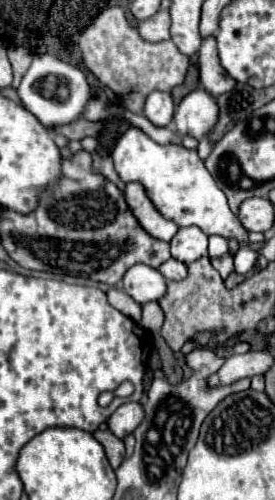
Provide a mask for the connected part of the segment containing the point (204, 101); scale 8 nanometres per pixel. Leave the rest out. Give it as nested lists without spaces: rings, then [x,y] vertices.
[[[204,88],[192,90],[176,106],[172,124],[180,136],[194,136],[198,140],[204,138],[212,130],[212,124],[216,124],[214,96],[208,96],[208,92],[204,92]]]

